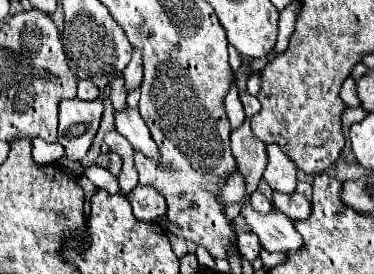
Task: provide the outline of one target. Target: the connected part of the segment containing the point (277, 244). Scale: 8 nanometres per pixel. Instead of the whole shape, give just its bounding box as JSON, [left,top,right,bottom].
[242,203,304,251]

